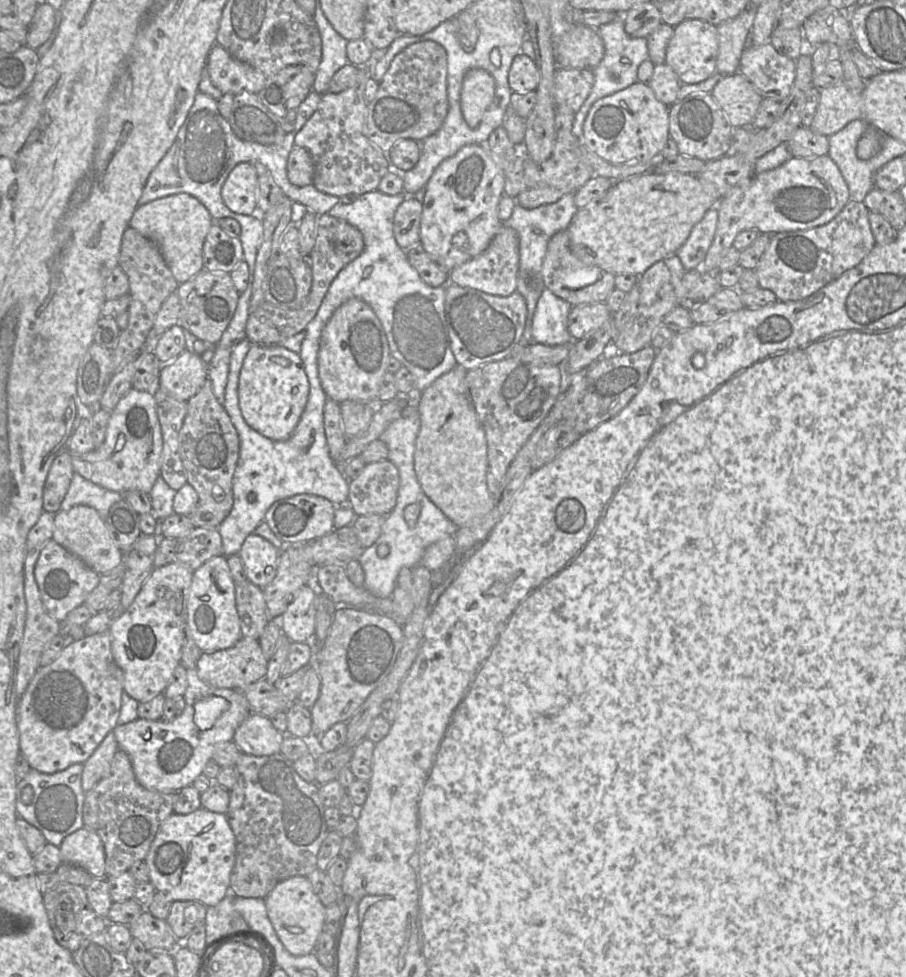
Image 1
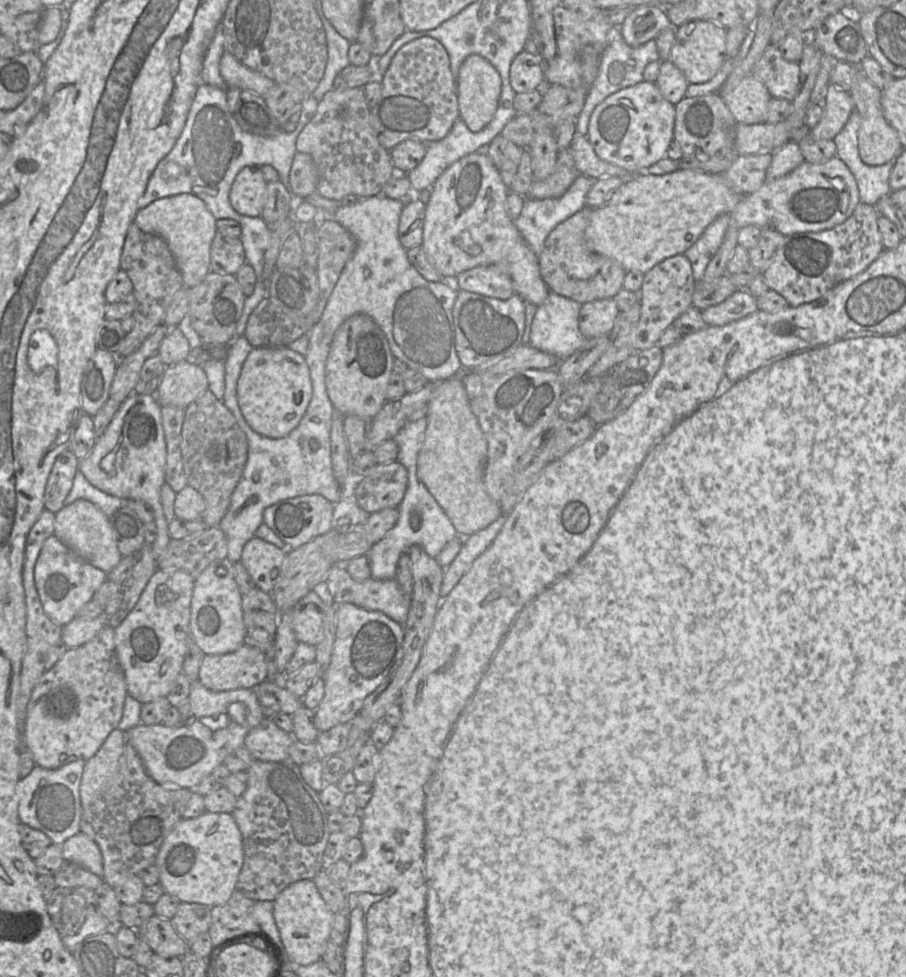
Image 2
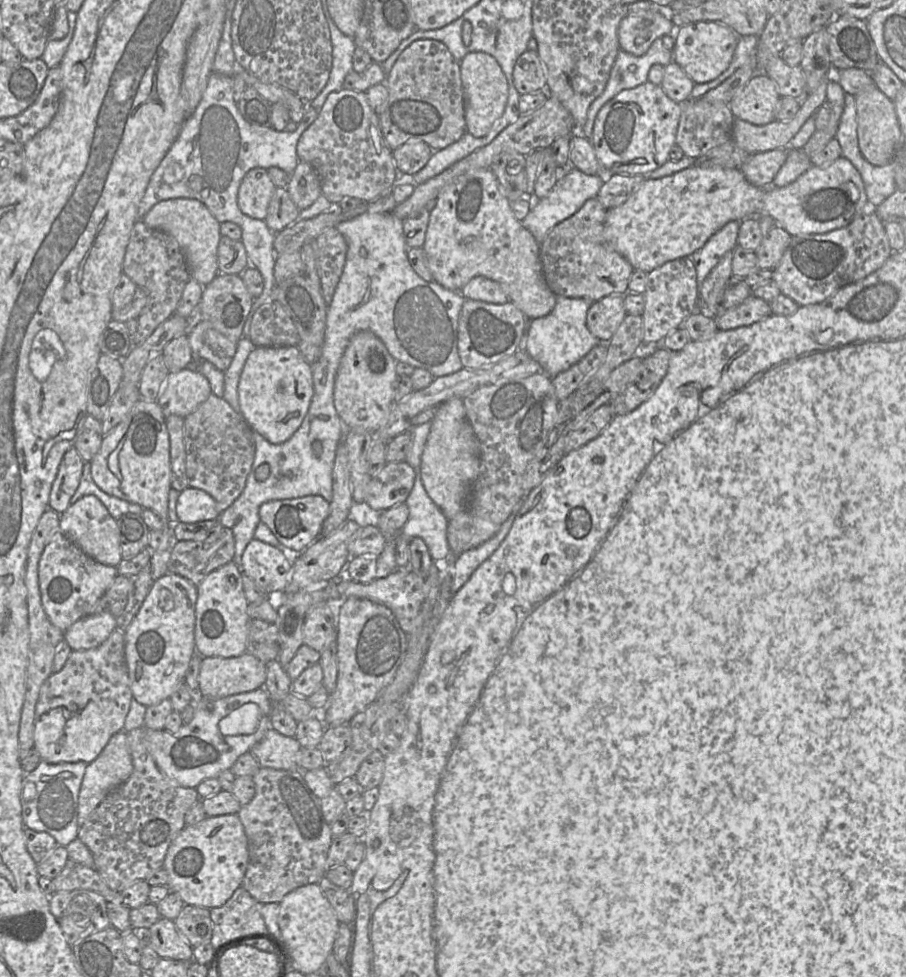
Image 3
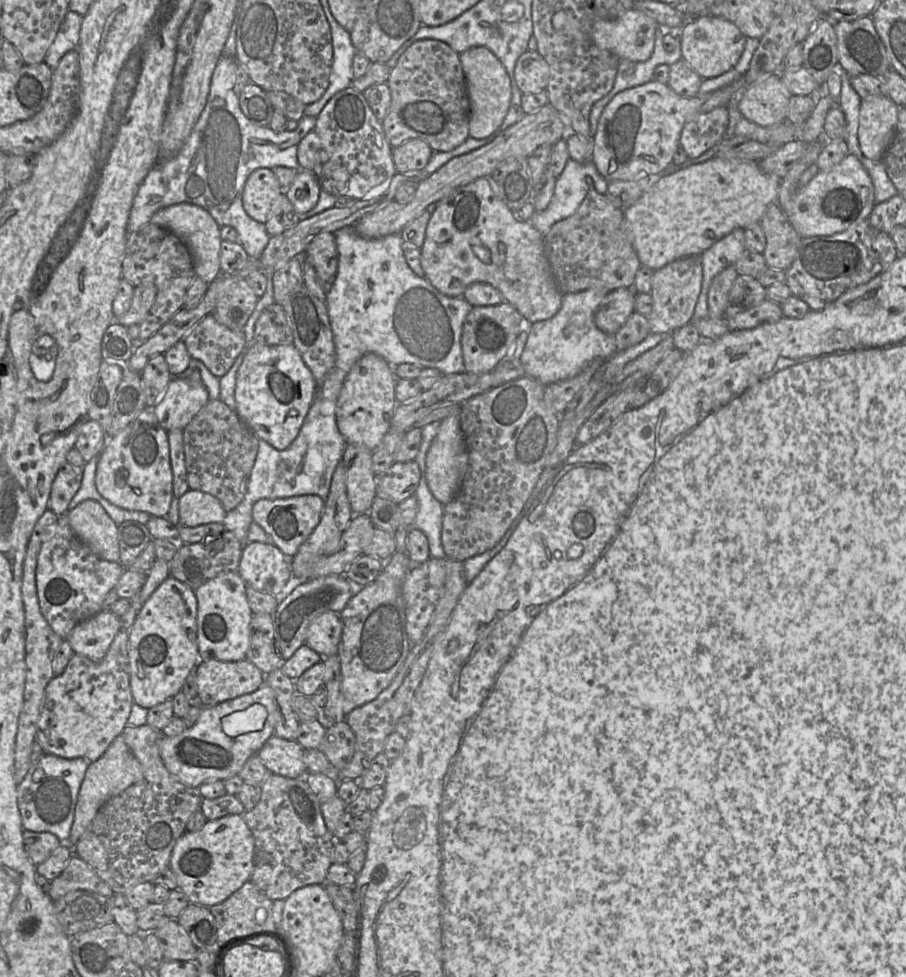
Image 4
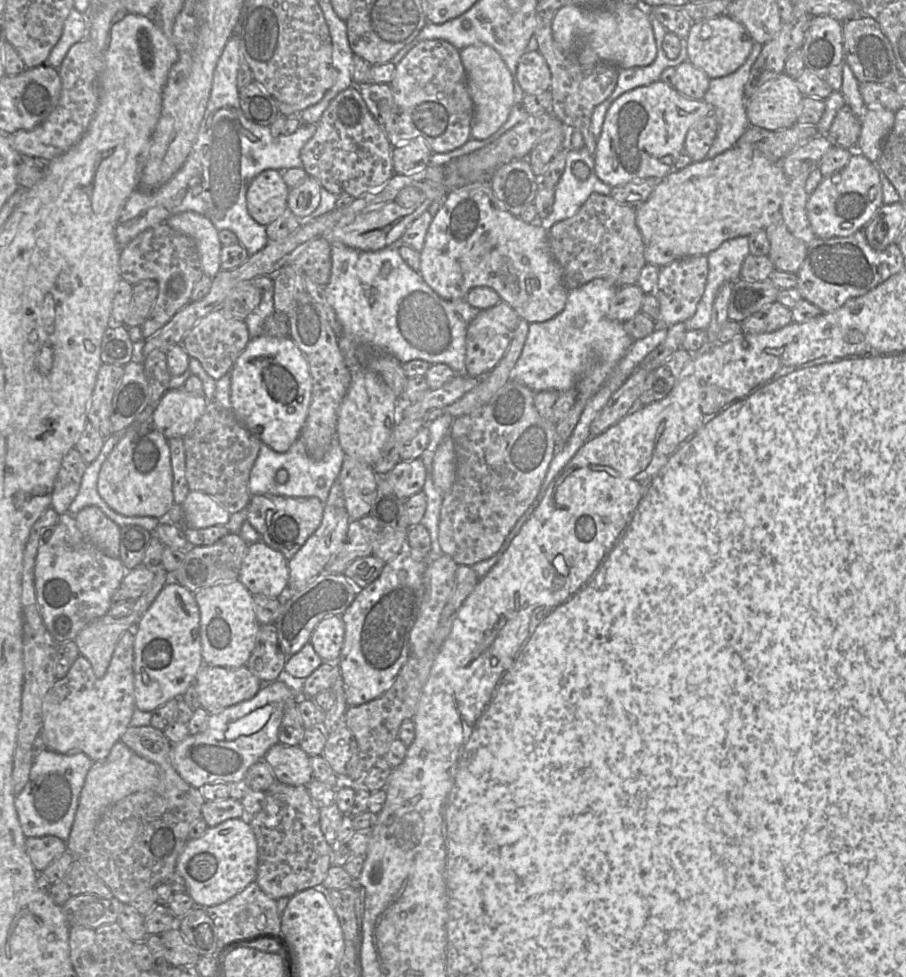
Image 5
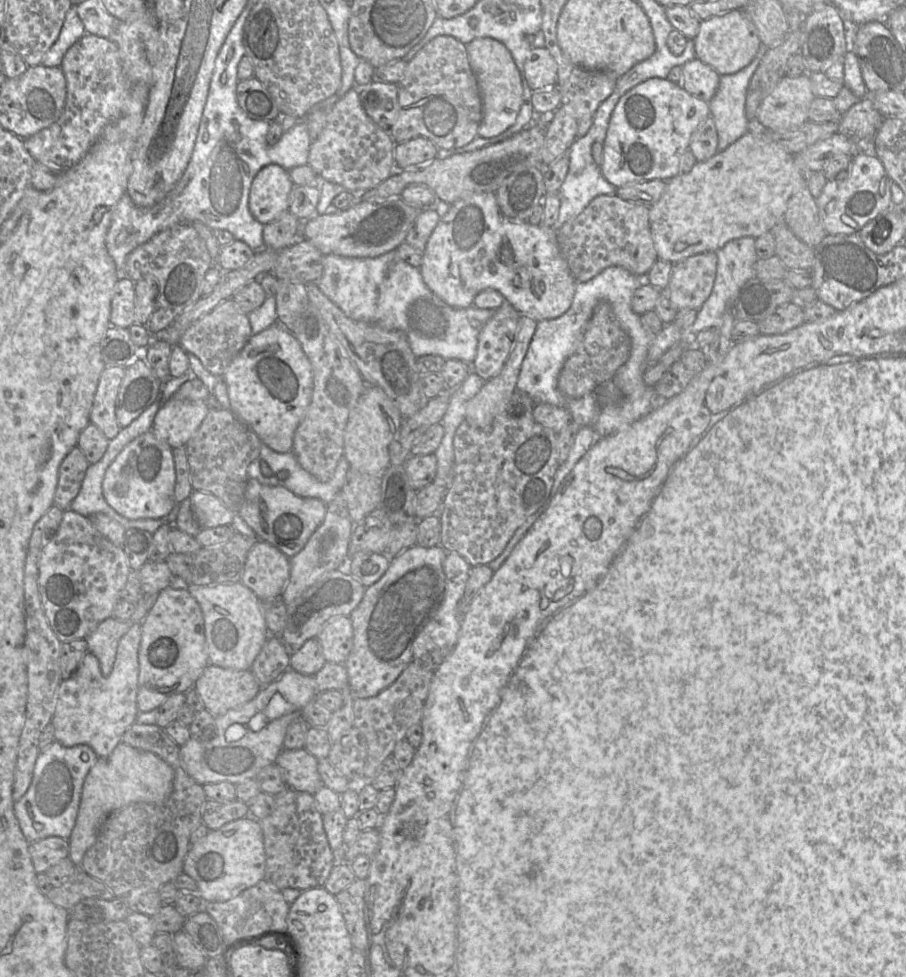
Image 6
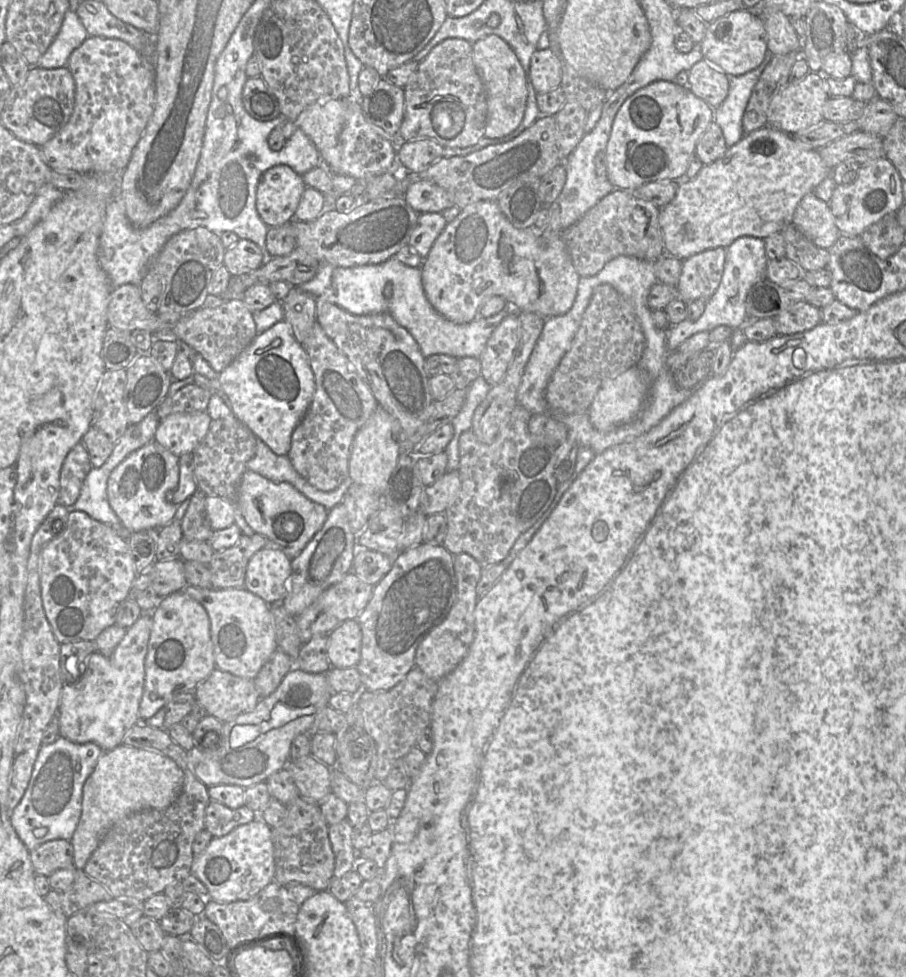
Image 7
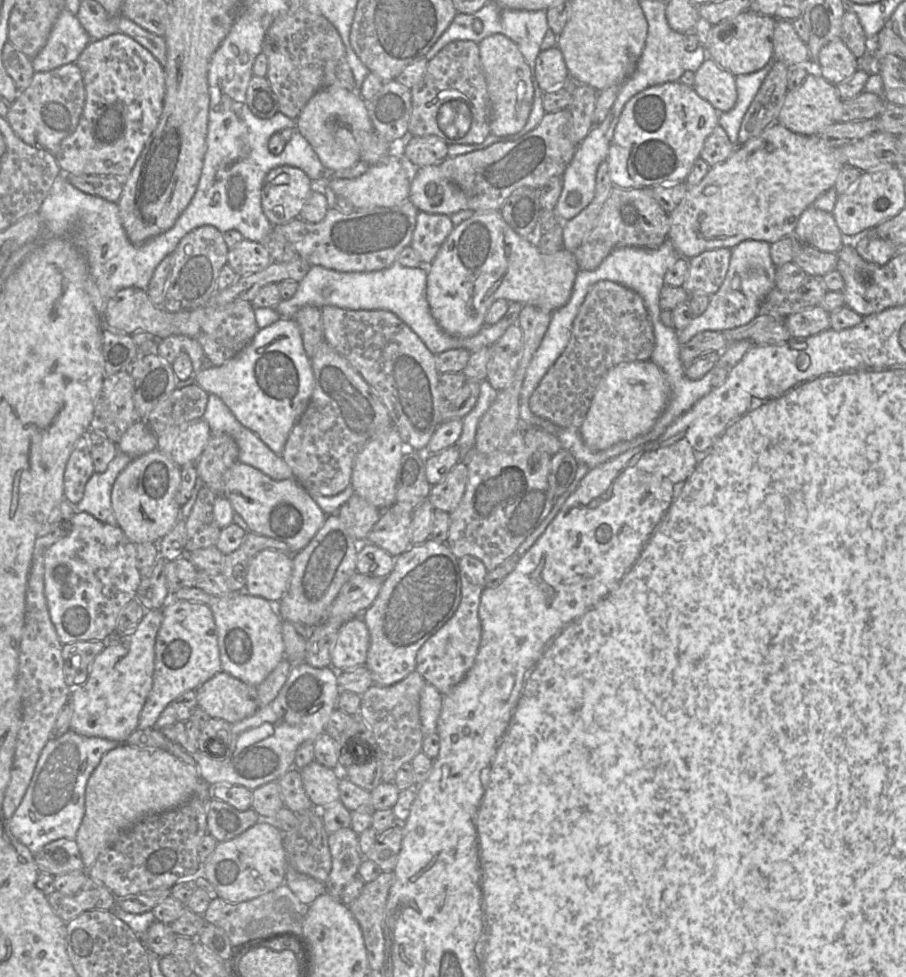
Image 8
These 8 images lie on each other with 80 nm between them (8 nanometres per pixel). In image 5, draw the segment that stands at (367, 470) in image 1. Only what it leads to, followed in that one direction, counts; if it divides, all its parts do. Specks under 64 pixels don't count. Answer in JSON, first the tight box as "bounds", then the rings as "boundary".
{"bounds":[385,458,426,499],"boundary":[[[420,458],[401,460],[385,475],[395,493],[407,499],[422,490],[426,479],[426,470]]]}

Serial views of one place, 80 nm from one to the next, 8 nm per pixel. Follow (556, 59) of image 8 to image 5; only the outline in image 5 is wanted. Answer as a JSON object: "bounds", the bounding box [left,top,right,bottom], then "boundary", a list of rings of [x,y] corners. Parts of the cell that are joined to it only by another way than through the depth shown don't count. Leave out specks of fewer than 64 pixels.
{"bounds":[517,51,552,94],"boundary":[[[527,51],[519,59],[517,80],[526,94],[536,94],[550,90],[552,74],[539,51]]]}

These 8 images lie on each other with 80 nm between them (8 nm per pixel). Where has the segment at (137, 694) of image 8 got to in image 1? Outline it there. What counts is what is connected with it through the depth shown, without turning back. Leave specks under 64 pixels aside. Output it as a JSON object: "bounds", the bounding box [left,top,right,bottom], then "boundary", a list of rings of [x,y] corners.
{"bounds":[17,630,124,774],"boundary":[[[110,630],[85,636],[80,640],[71,641],[64,648],[61,654],[49,665],[40,666],[30,683],[28,684],[24,694],[17,705],[17,725],[20,736],[20,755],[23,755],[32,769],[36,769],[42,773],[52,774],[62,771],[75,763],[84,764],[88,758],[98,748],[109,732],[113,732],[118,725],[118,718],[122,705],[122,694],[124,692],[124,673],[117,664],[112,652],[112,641]]]}

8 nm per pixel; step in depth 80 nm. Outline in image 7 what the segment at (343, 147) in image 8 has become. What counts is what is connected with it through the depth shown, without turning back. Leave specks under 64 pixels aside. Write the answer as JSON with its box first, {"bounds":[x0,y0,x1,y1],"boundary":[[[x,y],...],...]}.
{"bounds":[295,99,346,154],"boundary":[[[329,99],[305,109],[295,124],[315,144],[319,154],[335,147],[346,120],[346,99]]]}

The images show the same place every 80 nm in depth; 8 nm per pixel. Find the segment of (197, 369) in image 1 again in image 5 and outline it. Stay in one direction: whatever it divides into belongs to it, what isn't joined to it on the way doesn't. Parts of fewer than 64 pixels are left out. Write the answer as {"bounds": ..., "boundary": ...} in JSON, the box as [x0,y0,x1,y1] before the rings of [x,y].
{"bounds":[152,387,207,440],"boundary":[[[182,387],[169,389],[159,400],[152,422],[167,440],[183,439],[195,428],[207,403],[204,395],[188,393]]]}

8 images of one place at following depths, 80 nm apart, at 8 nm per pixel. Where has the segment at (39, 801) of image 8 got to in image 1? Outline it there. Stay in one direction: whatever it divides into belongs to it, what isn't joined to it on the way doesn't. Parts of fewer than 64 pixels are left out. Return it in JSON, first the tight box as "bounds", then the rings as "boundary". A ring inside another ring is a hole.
{"bounds":[16,763,85,846],"boundary":[[[75,763],[68,768],[52,774],[42,773],[36,769],[30,769],[24,779],[18,780],[16,811],[19,817],[39,829],[46,841],[55,846],[60,846],[63,839],[84,826],[83,806],[85,792],[82,788],[82,773],[84,764]],[[75,776],[75,781],[70,781]],[[26,786],[31,786],[34,791],[30,804],[24,804],[21,800],[21,791]]]}

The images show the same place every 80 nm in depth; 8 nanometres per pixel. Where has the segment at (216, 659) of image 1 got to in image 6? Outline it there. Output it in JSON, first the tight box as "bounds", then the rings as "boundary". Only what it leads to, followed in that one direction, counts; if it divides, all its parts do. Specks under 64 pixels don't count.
{"bounds":[194,663,261,717],"boundary":[[[209,663],[194,688],[205,709],[216,717],[255,698],[261,685],[251,670],[235,670]]]}

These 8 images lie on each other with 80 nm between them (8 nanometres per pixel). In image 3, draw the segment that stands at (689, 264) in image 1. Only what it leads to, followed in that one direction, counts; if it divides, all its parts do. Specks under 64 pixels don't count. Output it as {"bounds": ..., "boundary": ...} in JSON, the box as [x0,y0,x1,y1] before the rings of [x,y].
{"bounds":[688,221,740,311],"boundary":[[[740,221],[728,222],[719,231],[717,231],[701,249],[688,256],[693,260],[697,273],[697,310],[706,311],[706,307],[700,303],[700,292],[703,282],[723,256],[738,246],[739,228]]]}

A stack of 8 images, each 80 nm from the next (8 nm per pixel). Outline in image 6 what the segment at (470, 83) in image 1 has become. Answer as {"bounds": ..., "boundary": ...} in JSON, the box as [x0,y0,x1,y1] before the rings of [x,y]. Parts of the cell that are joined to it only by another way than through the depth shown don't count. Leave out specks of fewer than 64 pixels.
{"bounds":[466,37,523,138],"boundary":[[[490,37],[477,38],[466,44],[466,50],[483,104],[478,136],[492,138],[515,123],[523,103],[522,79],[511,53],[502,42]]]}

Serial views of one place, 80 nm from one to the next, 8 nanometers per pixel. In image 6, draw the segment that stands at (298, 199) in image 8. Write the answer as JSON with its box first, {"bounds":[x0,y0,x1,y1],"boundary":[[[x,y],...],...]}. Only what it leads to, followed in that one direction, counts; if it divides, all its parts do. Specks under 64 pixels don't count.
{"bounds":[249,164,294,225],"boundary":[[[277,164],[261,169],[255,176],[249,194],[249,210],[266,225],[289,210],[290,193],[294,184],[289,172]]]}

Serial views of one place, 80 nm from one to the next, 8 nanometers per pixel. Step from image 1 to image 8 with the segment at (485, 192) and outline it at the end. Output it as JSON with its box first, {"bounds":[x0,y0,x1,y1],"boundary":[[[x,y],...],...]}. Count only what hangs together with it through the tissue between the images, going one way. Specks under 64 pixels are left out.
{"bounds":[426,210,579,337],"boundary":[[[491,210],[485,212],[475,212],[475,214],[455,226],[448,237],[443,242],[441,248],[439,249],[433,262],[427,267],[427,284],[426,284],[426,297],[429,304],[431,314],[437,324],[443,329],[446,333],[459,336],[459,337],[471,337],[476,335],[481,328],[485,325],[484,318],[485,314],[489,310],[490,306],[497,300],[504,299],[508,302],[519,302],[525,305],[532,305],[544,312],[553,313],[555,310],[566,305],[571,297],[573,285],[579,267],[575,256],[572,252],[566,250],[565,248],[560,249],[559,251],[553,254],[544,254],[539,248],[529,241],[526,238],[518,235],[503,219],[500,211]]]}

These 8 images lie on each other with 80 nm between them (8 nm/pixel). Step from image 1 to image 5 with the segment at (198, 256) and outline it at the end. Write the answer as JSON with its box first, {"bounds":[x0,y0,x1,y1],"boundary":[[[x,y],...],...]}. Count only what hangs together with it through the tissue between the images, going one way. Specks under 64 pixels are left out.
{"bounds":[165,211,223,279],"boundary":[[[192,211],[172,215],[165,223],[195,241],[203,273],[213,279],[221,270],[220,254],[223,247],[219,231],[213,223],[207,217]]]}

